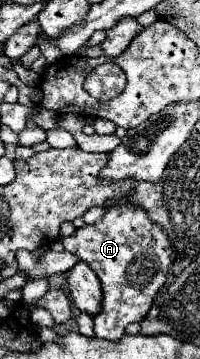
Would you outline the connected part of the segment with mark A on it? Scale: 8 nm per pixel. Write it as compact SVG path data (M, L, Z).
M131 205L111 207L99 223L85 225L71 237L61 235L59 241L67 251L77 253L101 279L105 299L101 313L95 317L95 337L107 341L119 341L129 323L137 323L147 315L173 267L173 249L165 231L149 221L143 209Z

